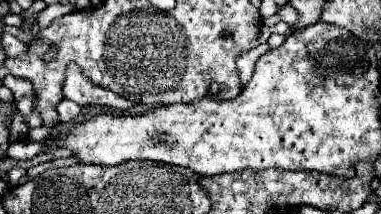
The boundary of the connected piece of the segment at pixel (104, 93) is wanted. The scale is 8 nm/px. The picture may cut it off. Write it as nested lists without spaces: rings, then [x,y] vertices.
[[[70,63],[70,67],[68,67],[66,81],[64,81],[64,97],[72,99],[74,103],[78,103],[82,107],[102,105],[102,107],[110,107],[118,113],[130,113],[134,109],[132,101],[116,95],[110,89],[94,85],[90,79],[86,81],[86,77],[82,75],[82,71],[78,69],[76,63]]]

